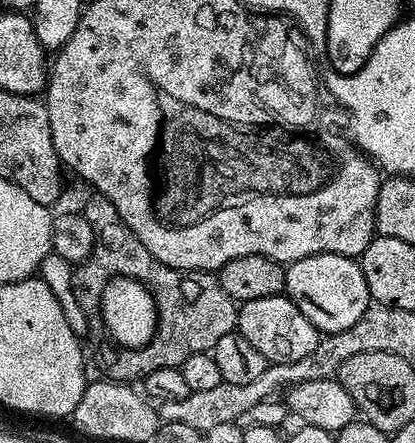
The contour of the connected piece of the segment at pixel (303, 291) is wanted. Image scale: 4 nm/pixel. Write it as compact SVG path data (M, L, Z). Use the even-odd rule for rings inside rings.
M317 254L289 263L286 266L285 293L323 335L339 334L352 328L372 304L361 265L342 254Z

